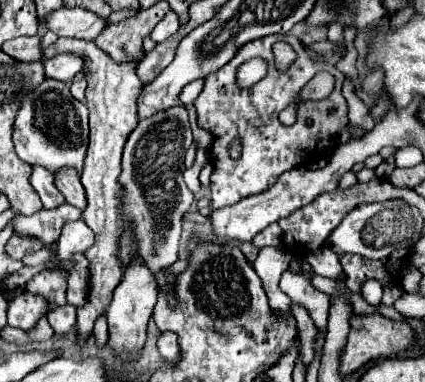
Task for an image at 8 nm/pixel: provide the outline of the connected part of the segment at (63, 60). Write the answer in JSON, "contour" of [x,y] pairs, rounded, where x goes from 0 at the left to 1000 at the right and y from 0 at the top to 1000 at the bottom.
{"contour":[[[144,139],[120,154],[101,154],[106,196],[125,202],[134,212],[172,212],[172,202],[195,181],[200,154],[181,139]]]}

